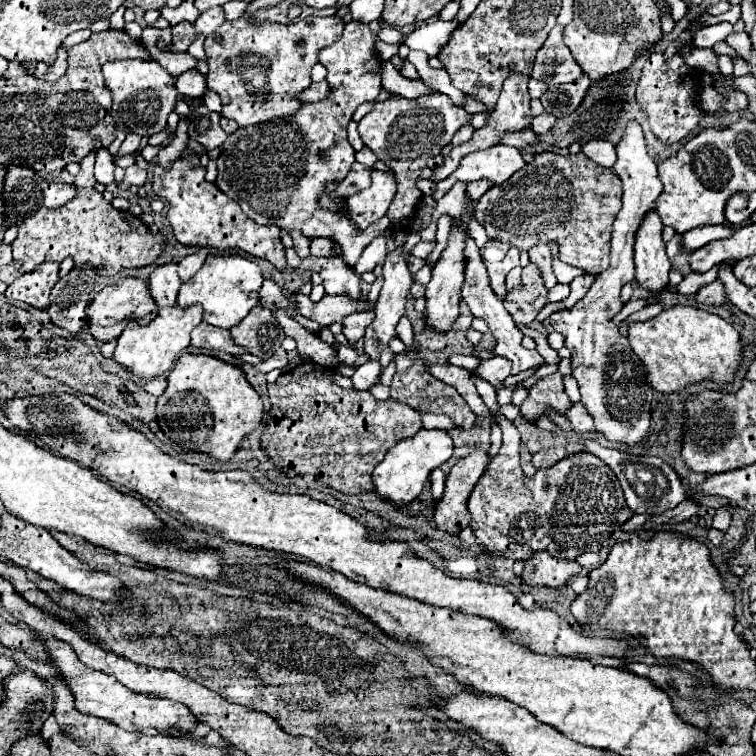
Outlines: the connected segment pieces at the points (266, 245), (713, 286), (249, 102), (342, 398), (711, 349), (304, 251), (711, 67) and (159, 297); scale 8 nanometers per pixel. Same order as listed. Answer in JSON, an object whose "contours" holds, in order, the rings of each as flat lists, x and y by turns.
{"contours":[[[184,153,178,161,174,161,170,171,164,171,158,165,154,167,152,187,154,193,160,199,166,199,170,205,168,221,172,225,178,243,188,247,208,247,218,251,244,249,252,257,262,257,270,261,278,271,284,271,288,265,284,257,284,247,280,243,280,229,274,225,264,227,254,223,250,217,246,217,246,213,238,207,238,203,234,203,230,197,218,191,214,183,206,183,204,173,206,171,198,167,198,157,192,153]],[[716,279,716,281,708,283,708,285,702,285,696,291,694,299,698,303,704,303,704,305,726,305,728,303,726,301,726,291,724,291,724,285,722,285,720,279]],[[338,15,308,17,292,25,254,25,246,17,222,23,204,41,210,61,208,87,222,97,222,117,246,127,298,111,302,103,296,95,310,85,310,71,318,63,318,51,340,39,342,31,344,21]],[[304,359,274,383,268,383,272,409,260,445,286,477,312,475,348,495,372,491,374,467,398,439,416,435,422,429,422,419,418,411,392,397,380,401,370,391,342,389,332,383,330,373,332,369]],[[676,305,668,311,662,311,658,317,654,317,646,323,630,325,628,339,630,339,634,353,638,353,638,357,642,359,642,363,646,367,648,383,660,393,678,393,678,391,686,389,688,385,700,383,706,379,716,381,716,383,730,383,740,367,740,359,744,353,740,333,732,325,728,325,718,315,706,313,698,307,686,307,686,305]],[[292,231,290,235,294,239,294,251,298,253,300,259,306,259,310,255,310,241,300,231]],[[683,45,678,50,686,64,693,68,702,69,709,74,720,75,718,56,712,49,700,49]],[[166,263,166,265,160,265,154,269,148,289,158,307,172,307,172,305,176,305,180,285,182,285,182,281,178,279,176,263]]]}

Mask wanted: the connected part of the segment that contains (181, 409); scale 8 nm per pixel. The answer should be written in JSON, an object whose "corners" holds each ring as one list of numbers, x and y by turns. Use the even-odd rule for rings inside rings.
{"corners":[[184,353,168,375,168,387,156,403,158,427,184,451,206,453,216,461,230,461,240,441,264,417,264,405,236,365,208,355]]}

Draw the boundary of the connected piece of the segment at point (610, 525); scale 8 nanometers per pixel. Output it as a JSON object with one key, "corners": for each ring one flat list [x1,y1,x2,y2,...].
{"corners":[[506,449,488,463,468,499,468,511,472,513,470,527,488,555,514,561,528,561,526,555,538,551,576,561,592,545,608,541,634,515,626,507,616,475,598,457,590,453,570,455,526,479,520,469,520,455]]}

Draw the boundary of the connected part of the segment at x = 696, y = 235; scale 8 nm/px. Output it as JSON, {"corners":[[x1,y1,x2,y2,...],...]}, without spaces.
{"corners":[[710,225,710,227,690,229,688,233,682,233,682,253,692,253,692,251,704,247,704,243,710,243,716,239,726,239,732,233,734,233,734,229,726,227,726,225]]}

